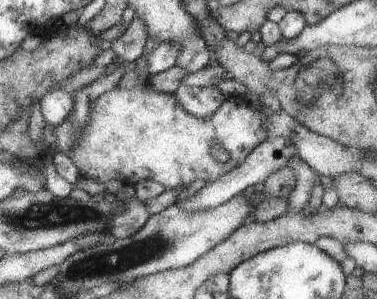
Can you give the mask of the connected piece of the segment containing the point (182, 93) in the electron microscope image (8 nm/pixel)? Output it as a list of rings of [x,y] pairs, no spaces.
[[[181,85],[174,93],[178,103],[198,119],[208,119],[209,115],[216,113],[226,100],[216,85],[204,87]]]

